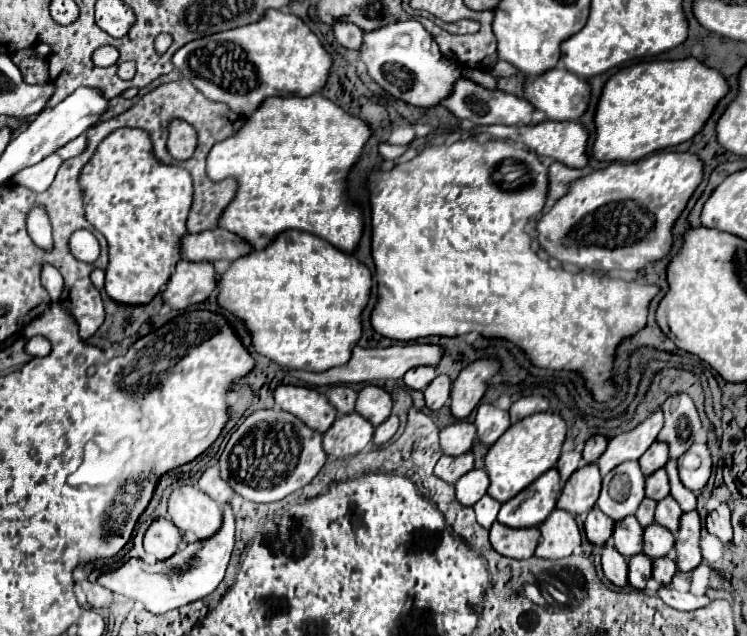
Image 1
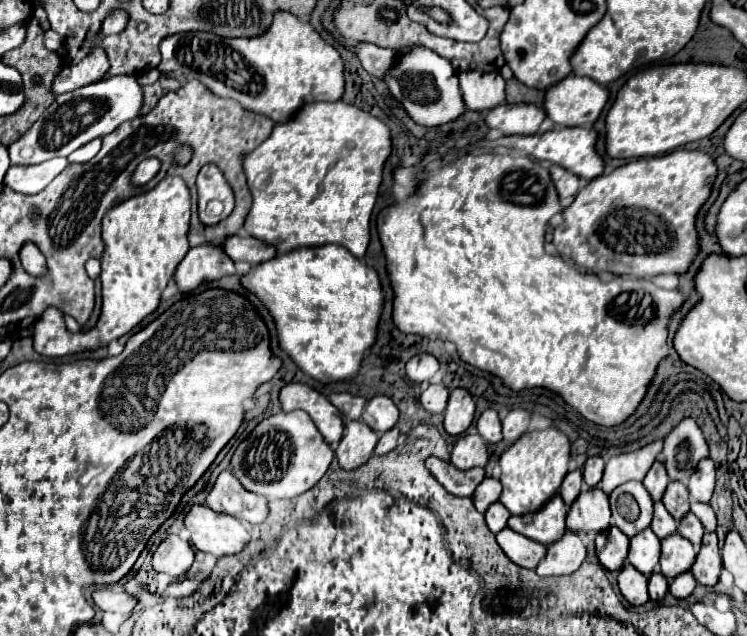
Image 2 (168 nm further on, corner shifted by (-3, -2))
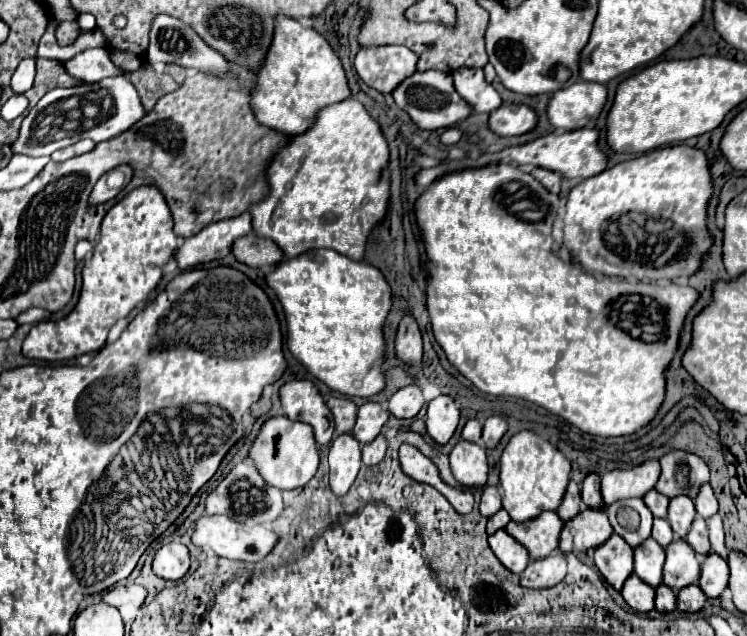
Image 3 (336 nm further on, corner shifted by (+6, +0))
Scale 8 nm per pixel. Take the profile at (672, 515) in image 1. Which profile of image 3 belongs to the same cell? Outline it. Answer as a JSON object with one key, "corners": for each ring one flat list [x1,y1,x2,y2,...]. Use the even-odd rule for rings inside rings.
{"corners":[[700,514,696,516,696,522,692,524,692,530,688,532,686,542,696,550,696,554,704,560,712,548,710,548,710,540,708,540,708,526,704,522,704,518,700,518]]}

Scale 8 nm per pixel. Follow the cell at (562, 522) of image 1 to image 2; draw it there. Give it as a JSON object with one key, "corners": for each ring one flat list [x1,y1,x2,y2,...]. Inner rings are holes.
{"corners":[[577,532,565,534,547,546,547,556,539,562,535,572,539,576,563,576,575,572,585,560,585,544]]}

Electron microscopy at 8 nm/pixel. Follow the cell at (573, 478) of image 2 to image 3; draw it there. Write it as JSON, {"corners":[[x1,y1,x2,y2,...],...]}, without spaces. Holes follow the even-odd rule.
{"corners":[[570,482,568,494,564,496,564,502,562,502,560,510,558,510,558,516,560,516,562,522,568,522,574,516,578,516,582,508,584,506,582,506,582,498,580,498,580,488,576,486,576,482]]}

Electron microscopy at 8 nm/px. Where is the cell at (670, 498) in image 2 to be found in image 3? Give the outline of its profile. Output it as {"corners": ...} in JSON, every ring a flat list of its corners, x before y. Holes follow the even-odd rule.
{"corners":[[680,496,680,498,670,500,668,522,678,538,686,538,692,522,694,522,694,516,696,516,694,502,688,496]]}

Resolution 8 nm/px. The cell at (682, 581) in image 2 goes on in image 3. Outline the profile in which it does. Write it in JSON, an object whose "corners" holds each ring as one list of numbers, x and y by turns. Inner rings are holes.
{"corners":[[690,586,690,590,682,590,678,594,678,610,680,612,700,612,706,606,706,594,698,586]]}

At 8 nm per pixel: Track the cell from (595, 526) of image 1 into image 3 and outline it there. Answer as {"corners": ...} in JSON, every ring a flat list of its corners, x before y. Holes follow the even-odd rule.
{"corners":[[614,534,604,546,596,548,594,562,606,582,620,592,626,578,634,572,634,550,618,534]]}

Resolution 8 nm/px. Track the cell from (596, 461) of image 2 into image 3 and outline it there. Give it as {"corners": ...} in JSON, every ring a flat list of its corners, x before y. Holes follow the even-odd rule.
{"corners":[[588,474,584,484,582,484,582,502,592,508,592,510,604,510,606,504,600,494,600,476,598,474]]}

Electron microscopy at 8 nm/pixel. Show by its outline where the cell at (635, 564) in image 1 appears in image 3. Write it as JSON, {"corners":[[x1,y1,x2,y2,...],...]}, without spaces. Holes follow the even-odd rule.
{"corners":[[658,586,656,588,656,610,666,614,666,612,674,612,676,610,676,596,668,586]]}

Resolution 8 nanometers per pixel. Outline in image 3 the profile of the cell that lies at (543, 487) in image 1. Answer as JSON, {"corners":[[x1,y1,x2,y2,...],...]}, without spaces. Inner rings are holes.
{"corners":[[544,512,540,514,540,518,534,518,532,522,510,522,506,526,506,532,528,550,530,560,550,556,558,548,560,530,560,518,552,512]]}

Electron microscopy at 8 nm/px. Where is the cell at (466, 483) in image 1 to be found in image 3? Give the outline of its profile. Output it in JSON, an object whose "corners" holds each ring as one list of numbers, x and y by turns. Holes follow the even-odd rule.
{"corners":[[486,486,482,492,482,502,480,502,480,514,490,518,498,510,502,510,502,494,496,486]]}

